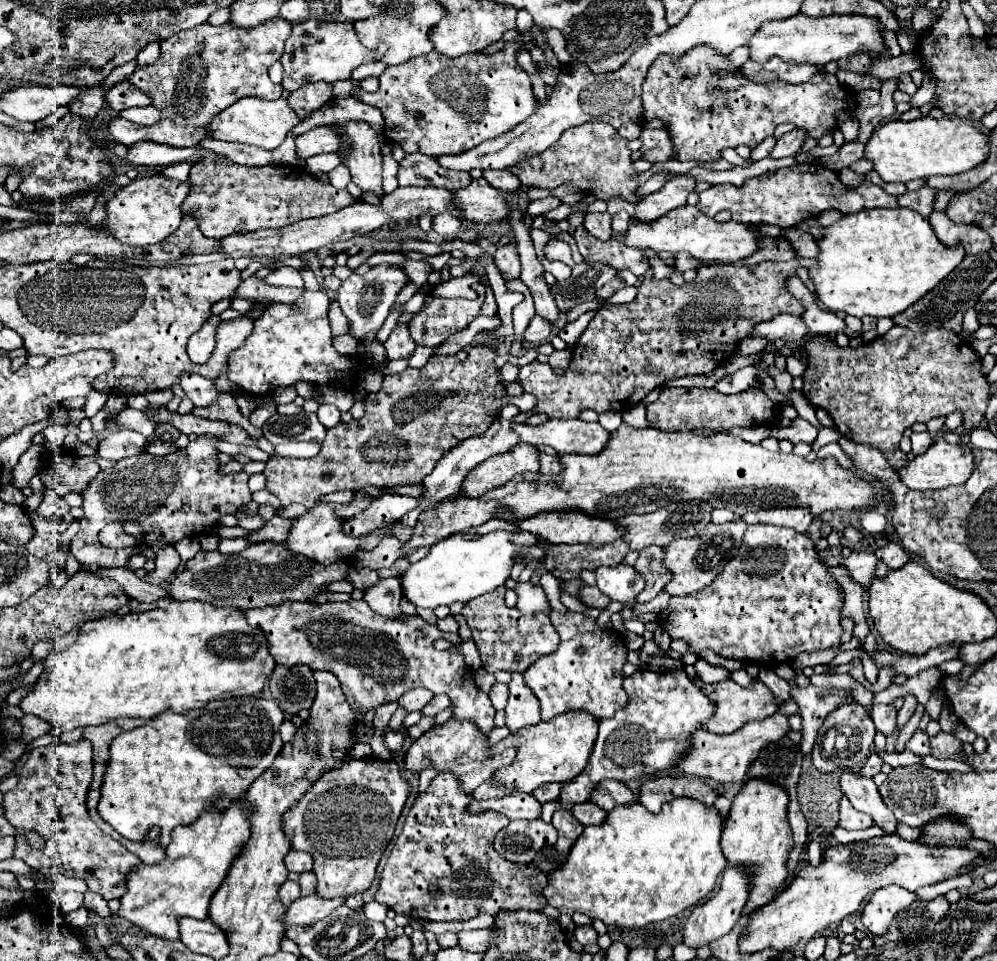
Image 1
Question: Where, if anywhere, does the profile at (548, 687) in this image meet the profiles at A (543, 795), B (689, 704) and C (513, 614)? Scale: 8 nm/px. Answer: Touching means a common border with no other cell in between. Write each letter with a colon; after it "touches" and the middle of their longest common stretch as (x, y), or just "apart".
A: apart
B: touches (621, 707)
C: touches (553, 651)

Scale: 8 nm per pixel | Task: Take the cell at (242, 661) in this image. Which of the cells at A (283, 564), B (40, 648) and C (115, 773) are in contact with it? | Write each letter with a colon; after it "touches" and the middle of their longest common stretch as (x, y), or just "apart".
A: touches (208, 603)
B: touches (48, 653)
C: touches (201, 707)

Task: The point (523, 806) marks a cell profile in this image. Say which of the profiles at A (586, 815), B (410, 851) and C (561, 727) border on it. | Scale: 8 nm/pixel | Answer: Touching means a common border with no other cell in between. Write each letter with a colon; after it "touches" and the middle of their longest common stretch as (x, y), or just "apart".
A: apart
B: touches (485, 811)
C: touches (522, 792)

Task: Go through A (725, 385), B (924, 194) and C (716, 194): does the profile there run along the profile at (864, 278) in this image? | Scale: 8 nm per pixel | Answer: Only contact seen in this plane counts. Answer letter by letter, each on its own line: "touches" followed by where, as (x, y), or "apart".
A: apart
B: touches (913, 210)
C: touches (871, 208)

